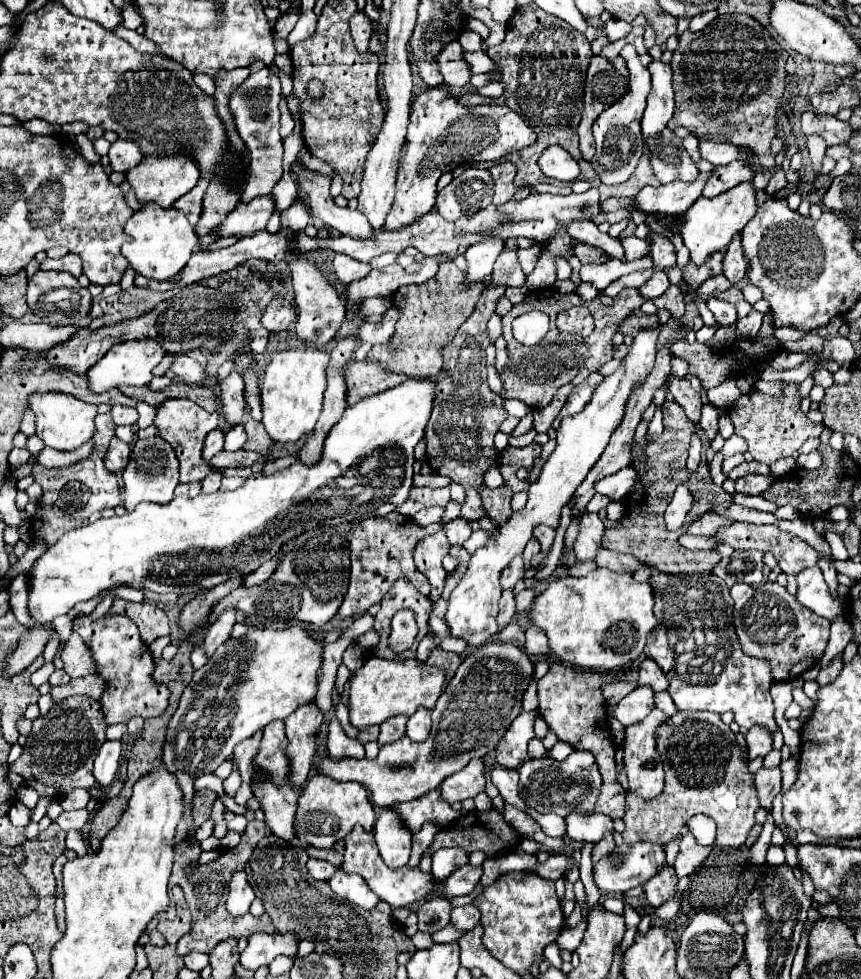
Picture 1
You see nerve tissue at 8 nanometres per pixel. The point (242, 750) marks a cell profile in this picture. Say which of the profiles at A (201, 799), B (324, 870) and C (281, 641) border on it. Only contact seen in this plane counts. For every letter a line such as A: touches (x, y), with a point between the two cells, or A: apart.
A: apart
B: apart
C: touches (244, 740)

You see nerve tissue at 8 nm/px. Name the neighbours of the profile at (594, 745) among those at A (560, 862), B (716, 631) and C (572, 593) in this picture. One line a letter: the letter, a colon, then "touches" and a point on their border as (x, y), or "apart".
A: apart
B: apart
C: touches (582, 668)

